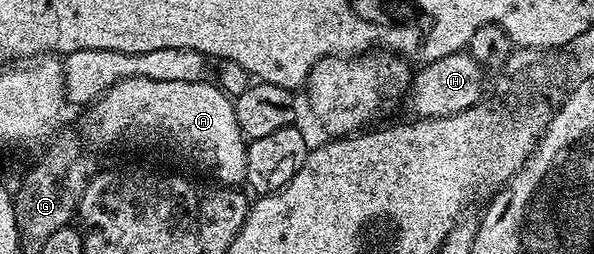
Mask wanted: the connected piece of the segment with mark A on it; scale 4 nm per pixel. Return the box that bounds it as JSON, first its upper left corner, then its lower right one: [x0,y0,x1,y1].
[90,78,248,187]

